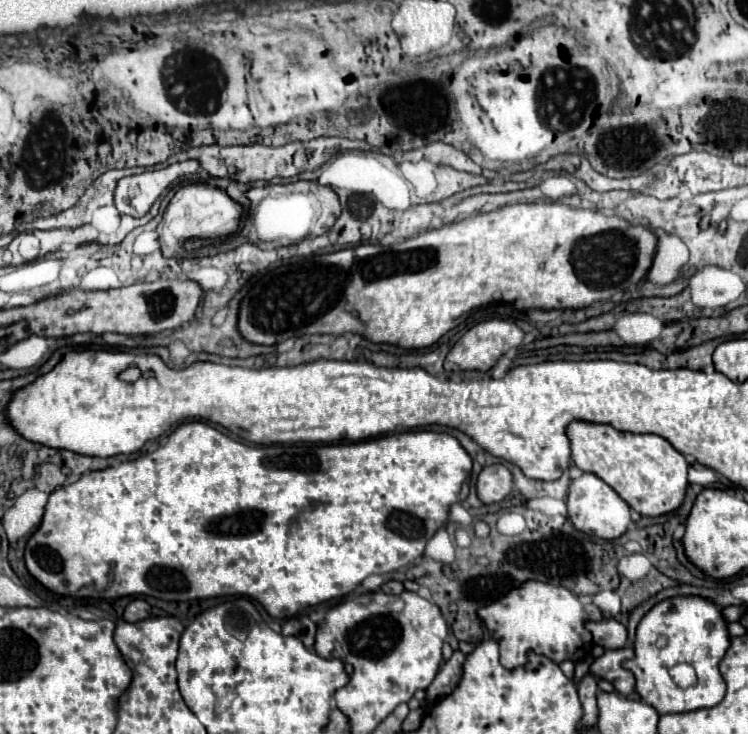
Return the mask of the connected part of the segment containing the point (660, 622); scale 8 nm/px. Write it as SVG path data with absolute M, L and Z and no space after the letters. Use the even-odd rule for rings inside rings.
M675 596L659 602L641 618L633 644L635 658L625 662L625 666L629 666L637 680L637 692L641 700L653 706L661 716L711 708L725 696L725 680L719 674L717 664L729 648L729 642L727 624L717 604L699 596ZM661 634L665 634L669 640L665 648L655 646L655 640ZM679 662L687 662L697 670L697 684L687 690L679 688L669 676L669 668Z

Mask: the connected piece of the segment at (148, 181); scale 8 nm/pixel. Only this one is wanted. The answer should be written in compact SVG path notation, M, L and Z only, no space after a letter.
M187 160L177 162L161 170L151 170L143 174L135 174L129 178L121 178L115 188L115 208L119 214L127 214L133 218L141 218L149 212L153 202L165 192L165 188L185 176L191 176L199 170L199 162Z

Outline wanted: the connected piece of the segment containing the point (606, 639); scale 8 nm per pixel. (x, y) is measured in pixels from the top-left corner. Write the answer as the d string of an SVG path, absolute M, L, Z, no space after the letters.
M613 618L601 622L589 622L587 628L591 630L595 644L603 646L605 650L617 650L627 644L627 628Z

